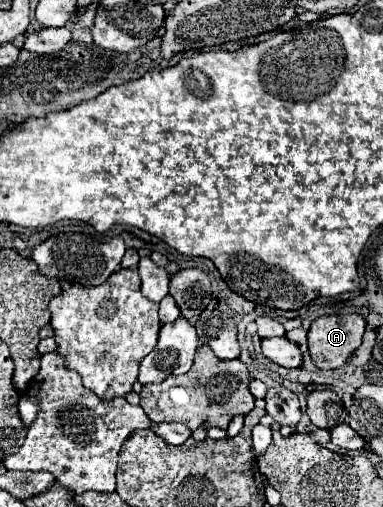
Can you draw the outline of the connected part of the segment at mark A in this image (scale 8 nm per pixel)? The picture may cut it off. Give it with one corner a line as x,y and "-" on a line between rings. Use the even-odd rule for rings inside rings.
360,314
322,316
312,322
308,350
318,368
340,368
362,342
366,320

